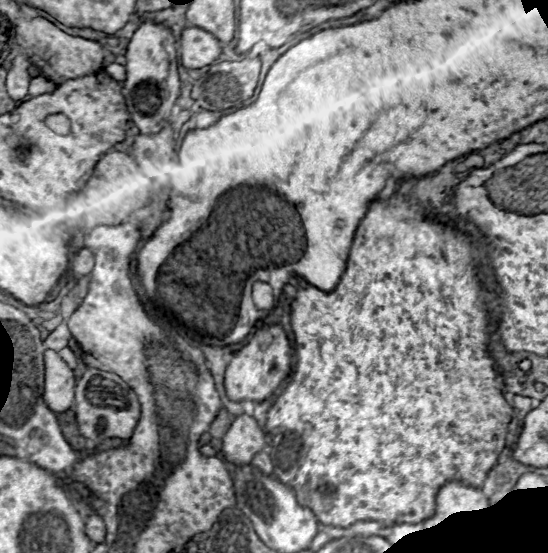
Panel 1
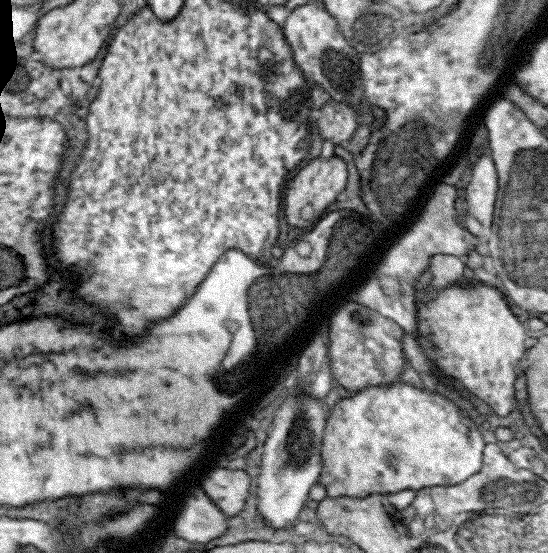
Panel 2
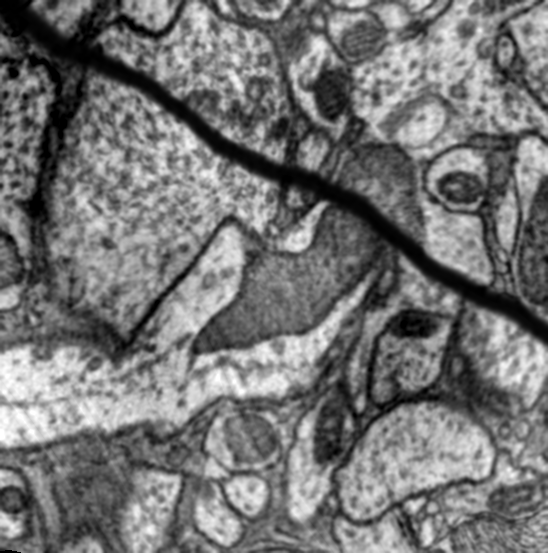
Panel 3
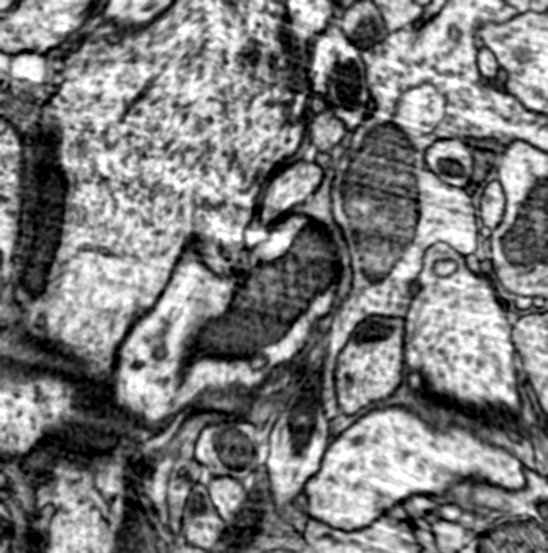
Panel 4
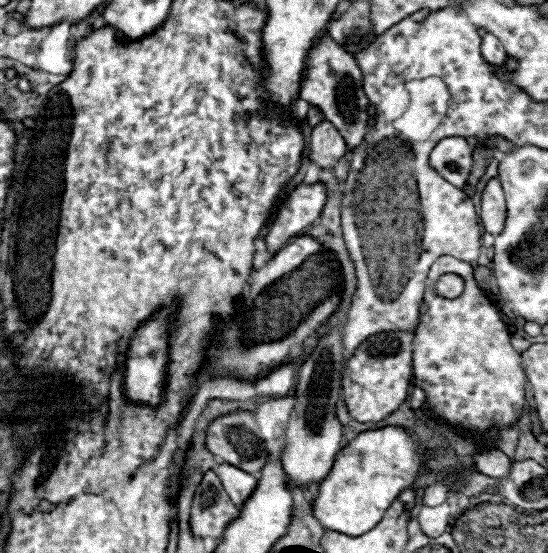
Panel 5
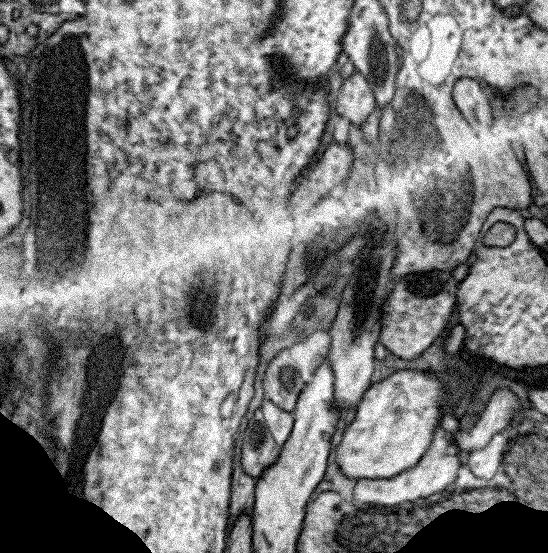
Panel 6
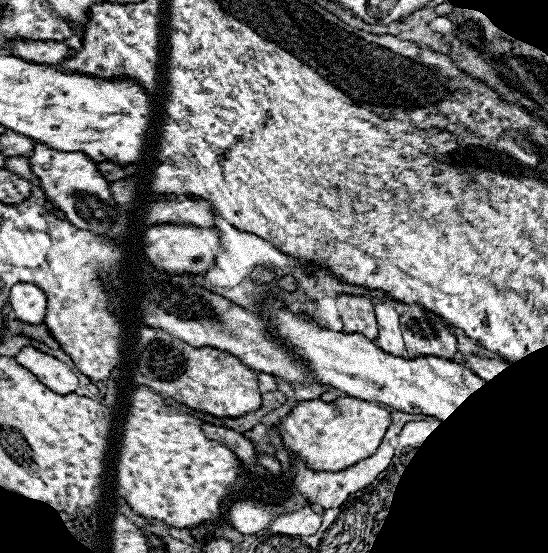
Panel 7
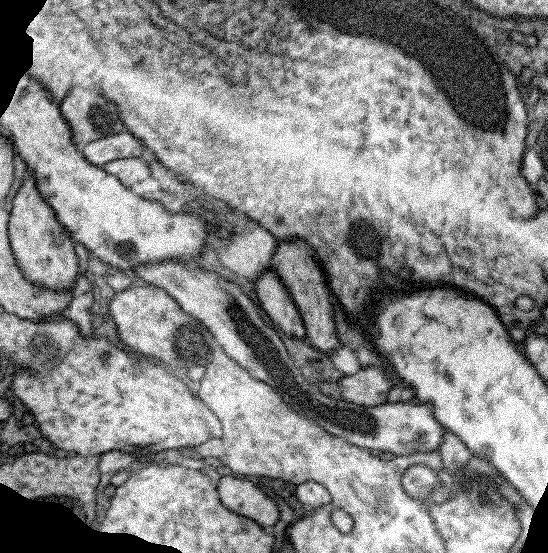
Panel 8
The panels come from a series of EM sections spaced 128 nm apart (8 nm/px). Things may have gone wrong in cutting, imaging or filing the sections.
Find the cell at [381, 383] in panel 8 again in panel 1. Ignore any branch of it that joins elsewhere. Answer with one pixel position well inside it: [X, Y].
[242, 439]

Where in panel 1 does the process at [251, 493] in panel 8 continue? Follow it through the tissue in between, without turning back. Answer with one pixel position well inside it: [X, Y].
[59, 380]

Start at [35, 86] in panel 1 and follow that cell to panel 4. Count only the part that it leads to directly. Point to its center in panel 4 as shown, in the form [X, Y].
[415, 508]

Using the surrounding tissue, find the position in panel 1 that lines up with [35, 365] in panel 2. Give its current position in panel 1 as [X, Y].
[462, 103]

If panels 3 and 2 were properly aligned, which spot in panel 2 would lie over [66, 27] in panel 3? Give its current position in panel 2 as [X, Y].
[97, 26]

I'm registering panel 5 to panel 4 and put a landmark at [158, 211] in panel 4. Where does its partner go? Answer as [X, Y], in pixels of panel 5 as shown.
[159, 215]

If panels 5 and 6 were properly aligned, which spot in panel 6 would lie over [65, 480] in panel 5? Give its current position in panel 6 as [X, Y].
[123, 415]

